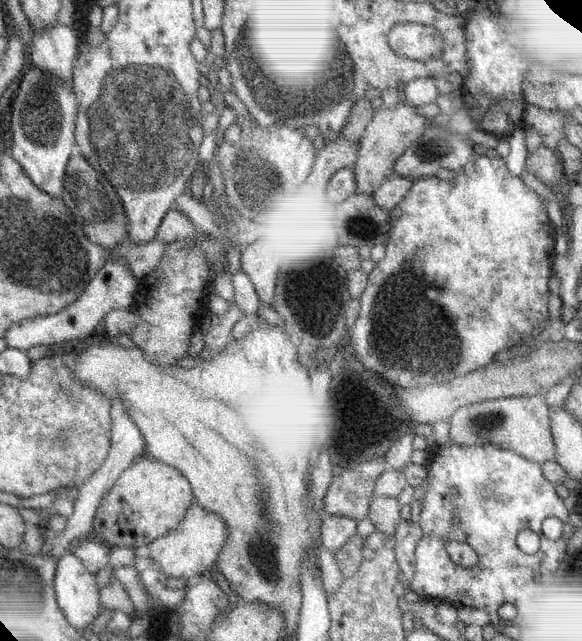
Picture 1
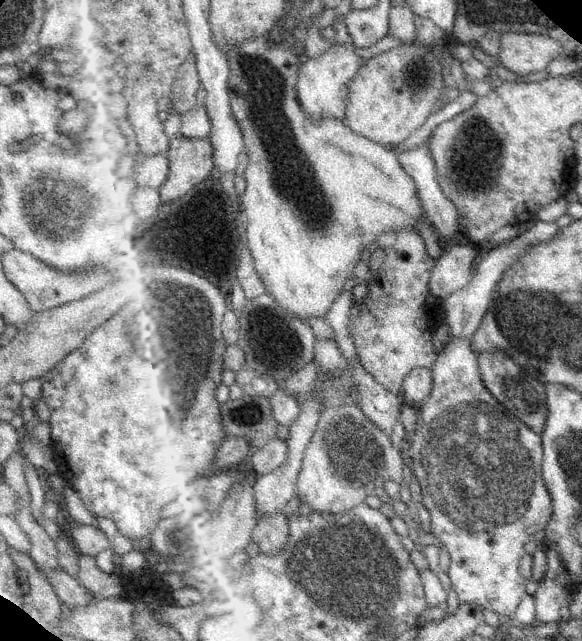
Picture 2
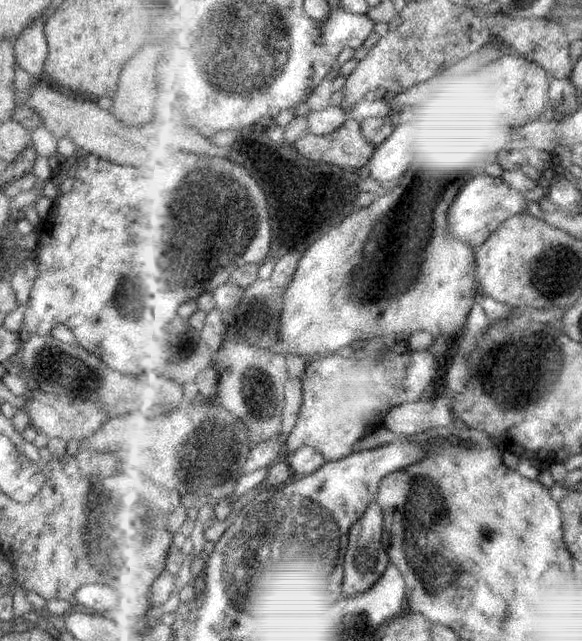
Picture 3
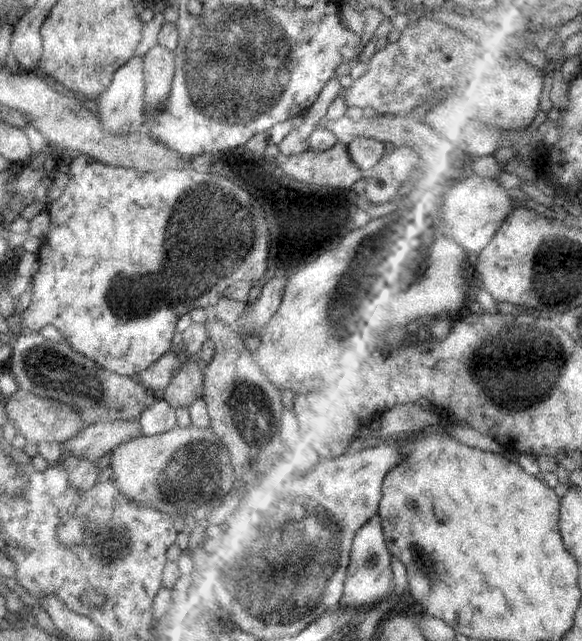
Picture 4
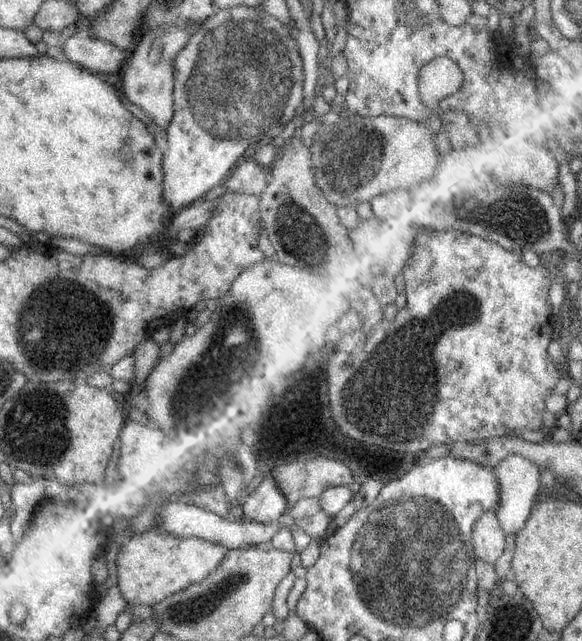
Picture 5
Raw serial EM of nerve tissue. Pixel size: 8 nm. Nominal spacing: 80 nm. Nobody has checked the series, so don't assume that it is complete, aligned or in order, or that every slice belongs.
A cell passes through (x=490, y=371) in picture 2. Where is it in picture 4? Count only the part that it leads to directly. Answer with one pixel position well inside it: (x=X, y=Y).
(x=369, y=580)

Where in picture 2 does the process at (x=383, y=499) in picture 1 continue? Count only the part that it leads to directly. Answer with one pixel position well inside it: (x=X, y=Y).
(x=150, y=33)

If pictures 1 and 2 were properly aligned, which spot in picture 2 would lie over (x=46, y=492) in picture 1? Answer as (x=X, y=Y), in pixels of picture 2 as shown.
(x=488, y=88)

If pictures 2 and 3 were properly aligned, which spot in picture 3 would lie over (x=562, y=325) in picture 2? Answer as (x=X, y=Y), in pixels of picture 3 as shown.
(x=447, y=539)

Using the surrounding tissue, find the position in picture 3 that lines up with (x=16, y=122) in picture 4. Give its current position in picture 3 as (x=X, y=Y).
(x=20, y=121)

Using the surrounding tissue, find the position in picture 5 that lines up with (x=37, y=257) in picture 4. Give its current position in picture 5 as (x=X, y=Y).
(x=556, y=327)

